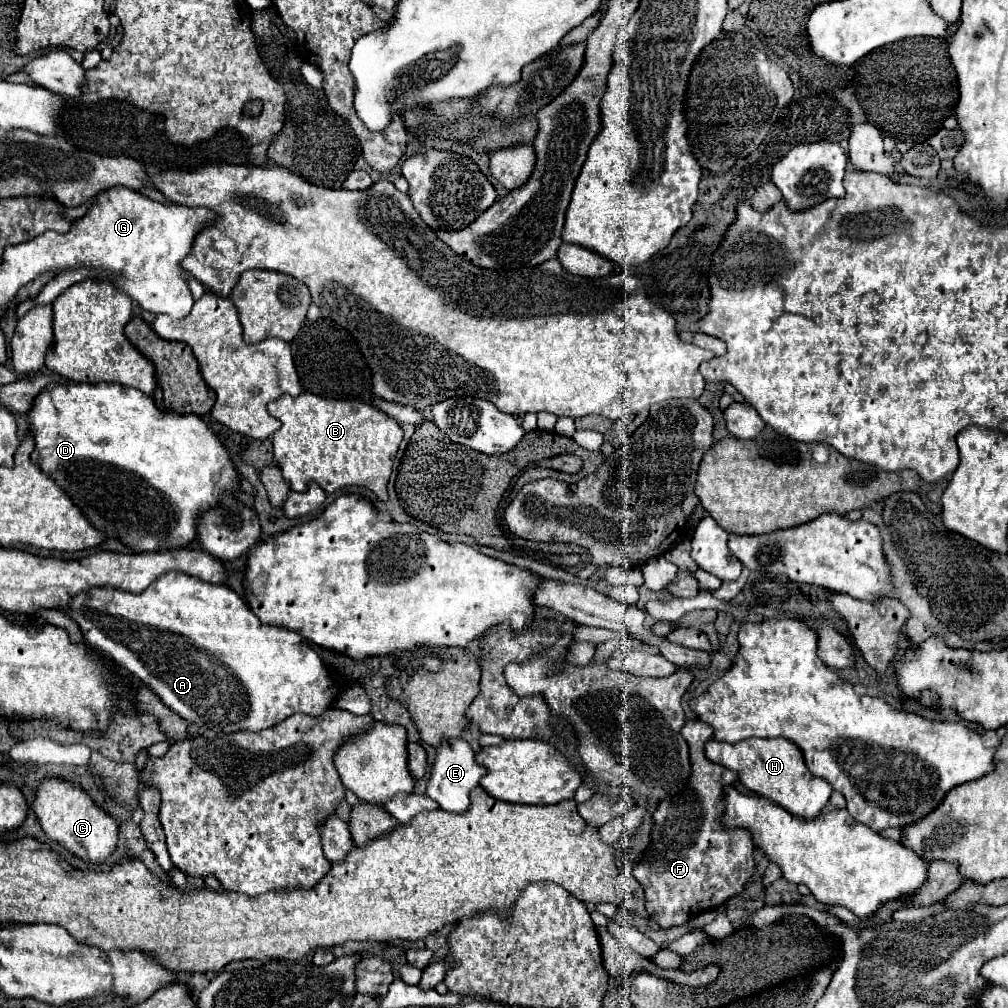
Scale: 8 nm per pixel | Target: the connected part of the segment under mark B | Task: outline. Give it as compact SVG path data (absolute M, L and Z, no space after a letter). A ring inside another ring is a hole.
M304 392L300 396L282 394L268 404L268 412L282 422L282 428L272 436L274 458L292 490L302 492L306 490L308 482L318 482L328 494L342 486L364 486L372 490L382 502L388 500L386 484L392 472L396 450L402 442L402 428L386 412L362 400L330 400L310 392Z

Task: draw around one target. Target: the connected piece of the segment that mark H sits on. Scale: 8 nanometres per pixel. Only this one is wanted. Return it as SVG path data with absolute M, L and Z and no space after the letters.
M748 738L736 744L710 740L704 746L704 754L710 762L734 770L748 790L772 800L774 804L780 804L794 816L814 818L830 800L832 786L806 768L800 748L786 738Z

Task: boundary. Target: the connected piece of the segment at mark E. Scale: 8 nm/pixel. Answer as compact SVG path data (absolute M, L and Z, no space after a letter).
M454 738L454 740L442 740L442 744L436 748L436 758L432 766L432 774L426 786L426 796L430 796L442 810L448 812L464 812L470 804L470 790L478 786L480 778L486 774L486 768L476 764L474 760L474 750L464 738Z

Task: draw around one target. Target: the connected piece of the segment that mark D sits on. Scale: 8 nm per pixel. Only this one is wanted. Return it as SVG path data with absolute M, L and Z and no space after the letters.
M106 382L52 384L36 398L28 416L36 440L32 458L70 494L94 528L104 528L108 538L118 538L134 552L186 546L196 538L196 518L200 510L210 508L222 492L234 492L238 486L238 472L226 448L198 416L158 410L150 396L132 386Z

